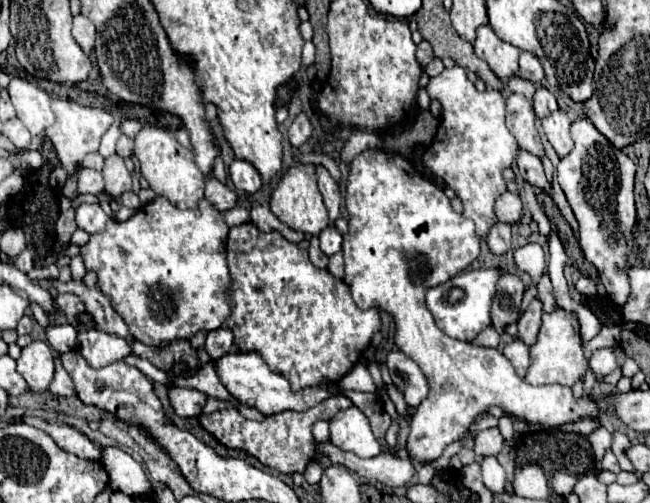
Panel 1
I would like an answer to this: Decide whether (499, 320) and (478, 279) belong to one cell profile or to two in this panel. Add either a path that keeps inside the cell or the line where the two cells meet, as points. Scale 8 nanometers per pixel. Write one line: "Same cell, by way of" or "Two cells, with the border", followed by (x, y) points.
Two cells, with the border (491, 325), (490, 310), (494, 296), (496, 295), (496, 284), (498, 283), (500, 276), (504, 272)

